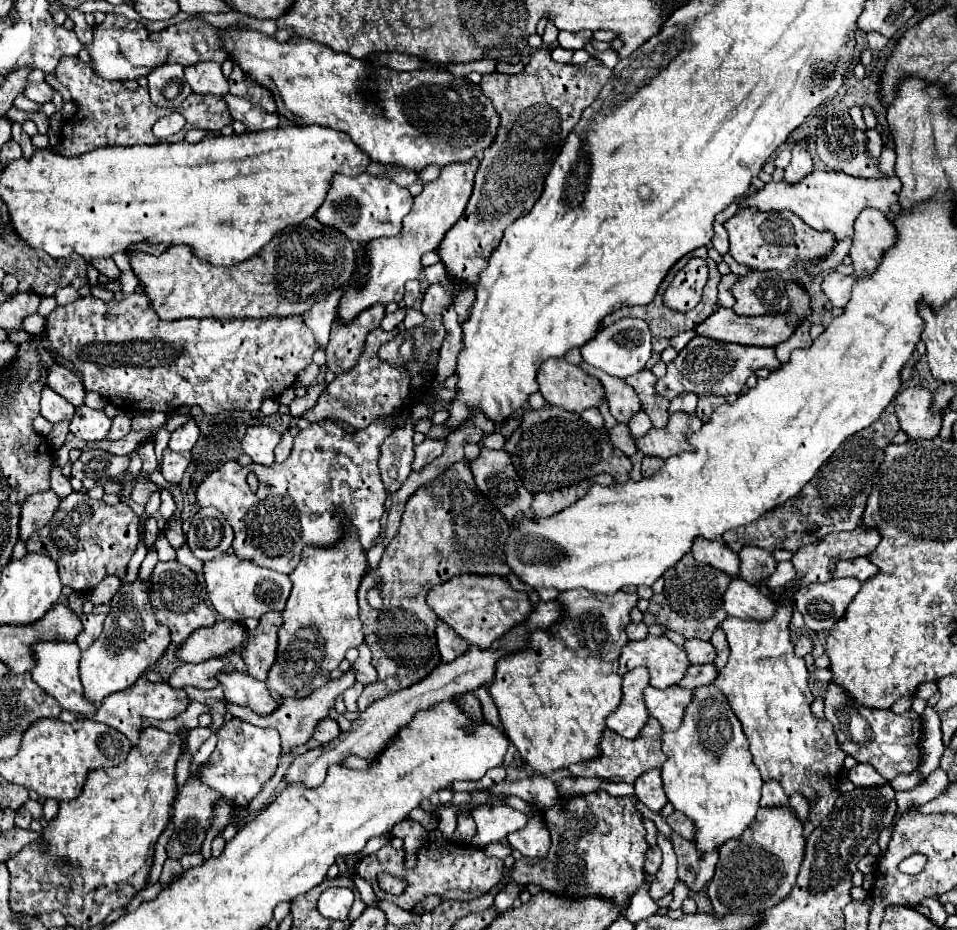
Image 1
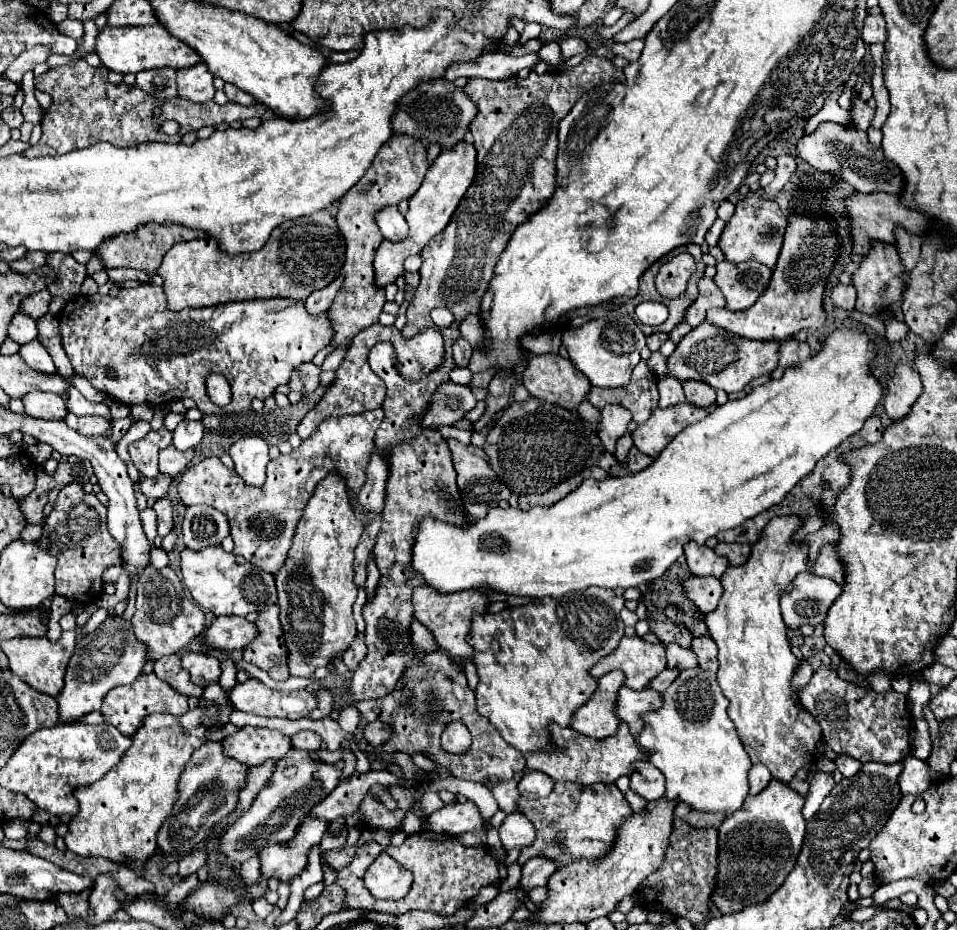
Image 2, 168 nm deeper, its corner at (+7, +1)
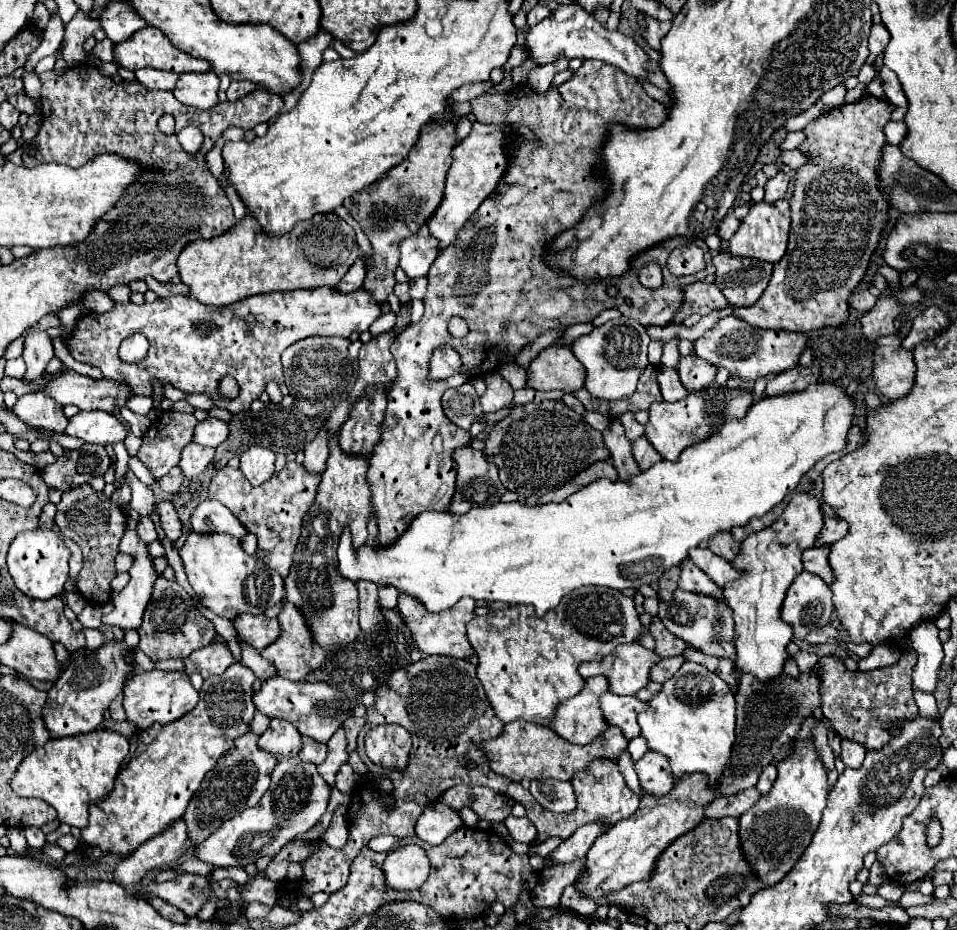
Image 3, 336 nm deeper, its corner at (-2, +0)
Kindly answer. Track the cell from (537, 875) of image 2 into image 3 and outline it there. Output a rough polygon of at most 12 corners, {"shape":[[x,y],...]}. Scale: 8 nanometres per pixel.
{"shape":[[585,824],[551,858],[555,864],[583,858],[607,826]]}

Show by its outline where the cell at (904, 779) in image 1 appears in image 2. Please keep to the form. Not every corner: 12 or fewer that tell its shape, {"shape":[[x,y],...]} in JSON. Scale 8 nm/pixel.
{"shape":[[914,755],[902,763],[902,795],[920,795],[936,773]]}

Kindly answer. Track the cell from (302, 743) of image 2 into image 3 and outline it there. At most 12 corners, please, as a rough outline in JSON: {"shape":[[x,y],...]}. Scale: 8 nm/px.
{"shape":[[303,736],[299,758],[321,764],[327,746]]}

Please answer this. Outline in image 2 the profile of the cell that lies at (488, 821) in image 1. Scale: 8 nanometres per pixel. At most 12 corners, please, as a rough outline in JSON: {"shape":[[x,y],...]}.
{"shape":[[476,803],[446,805],[428,817],[428,829],[460,835],[484,825],[498,829],[498,811],[484,821]]}

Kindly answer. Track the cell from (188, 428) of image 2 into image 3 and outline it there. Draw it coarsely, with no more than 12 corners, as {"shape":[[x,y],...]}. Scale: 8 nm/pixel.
{"shape":[[207,418],[195,426],[193,442],[217,448],[229,422]]}

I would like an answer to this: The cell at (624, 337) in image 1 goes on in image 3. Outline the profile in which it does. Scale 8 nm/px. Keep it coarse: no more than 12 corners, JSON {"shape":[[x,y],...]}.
{"shape":[[625,316],[577,338],[585,388],[601,400],[631,396],[649,340]]}

